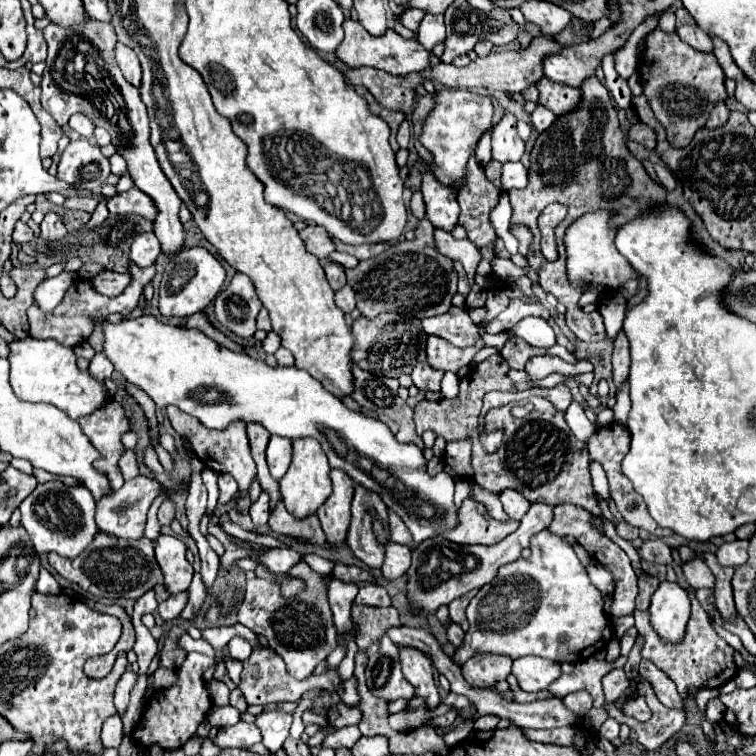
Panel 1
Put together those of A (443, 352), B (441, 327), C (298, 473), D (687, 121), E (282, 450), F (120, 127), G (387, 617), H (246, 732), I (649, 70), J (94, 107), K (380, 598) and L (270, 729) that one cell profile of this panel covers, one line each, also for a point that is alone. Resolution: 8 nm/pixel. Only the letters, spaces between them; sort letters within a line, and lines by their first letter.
A
B
C
D I
E
F J
G
H
K
L

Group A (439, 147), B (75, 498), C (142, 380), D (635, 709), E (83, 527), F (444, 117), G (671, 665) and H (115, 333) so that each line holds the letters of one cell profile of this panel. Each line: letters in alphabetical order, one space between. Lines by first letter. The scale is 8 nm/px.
A F
B E
C H
D
G

